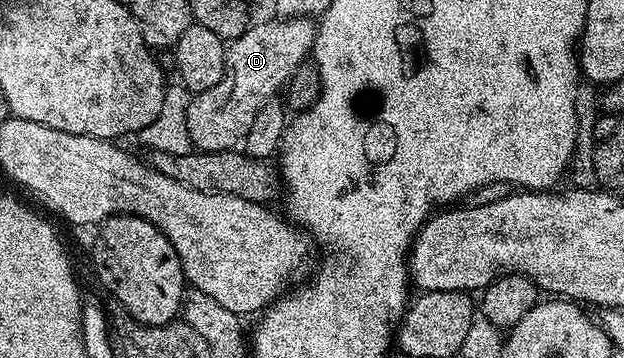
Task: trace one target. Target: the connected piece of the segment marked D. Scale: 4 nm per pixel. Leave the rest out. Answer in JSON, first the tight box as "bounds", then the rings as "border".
{"bounds":[187,16,316,151],"border":[[[308,16],[281,17],[276,20],[256,22],[241,37],[232,40],[226,46],[225,70],[221,81],[213,85],[213,89],[198,92],[190,100],[187,109],[188,133],[194,150],[229,151],[238,148],[246,140],[249,125],[253,125],[253,117],[261,113],[261,105],[276,98],[286,88],[288,80],[300,64],[306,62],[314,48],[316,24]]]}

